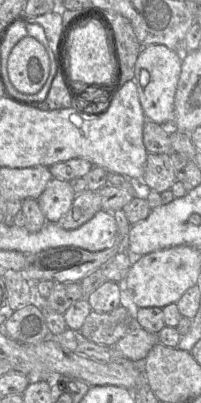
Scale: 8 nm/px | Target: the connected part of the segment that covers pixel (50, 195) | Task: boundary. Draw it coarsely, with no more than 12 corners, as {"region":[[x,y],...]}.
{"region":[[53,178],[38,198],[47,222],[58,223],[76,197]]}

